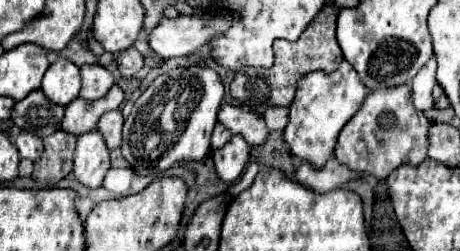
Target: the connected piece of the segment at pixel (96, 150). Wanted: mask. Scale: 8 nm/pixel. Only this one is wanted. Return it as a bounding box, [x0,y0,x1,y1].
[72,130,110,188]

